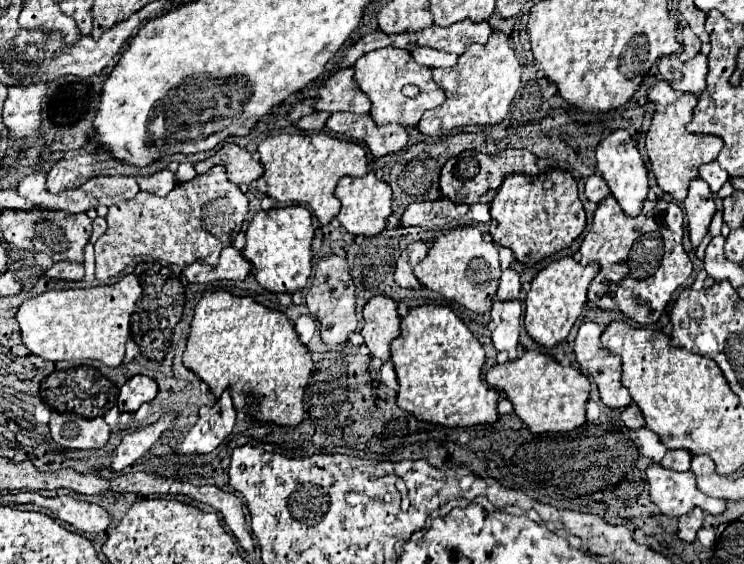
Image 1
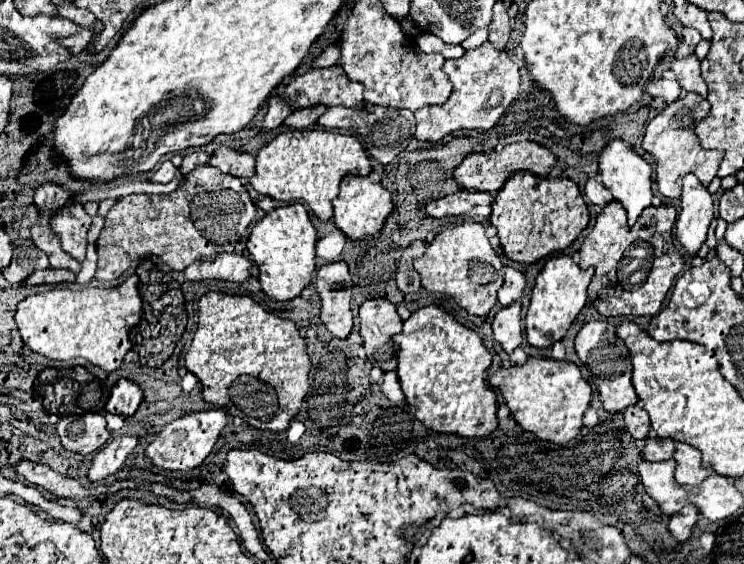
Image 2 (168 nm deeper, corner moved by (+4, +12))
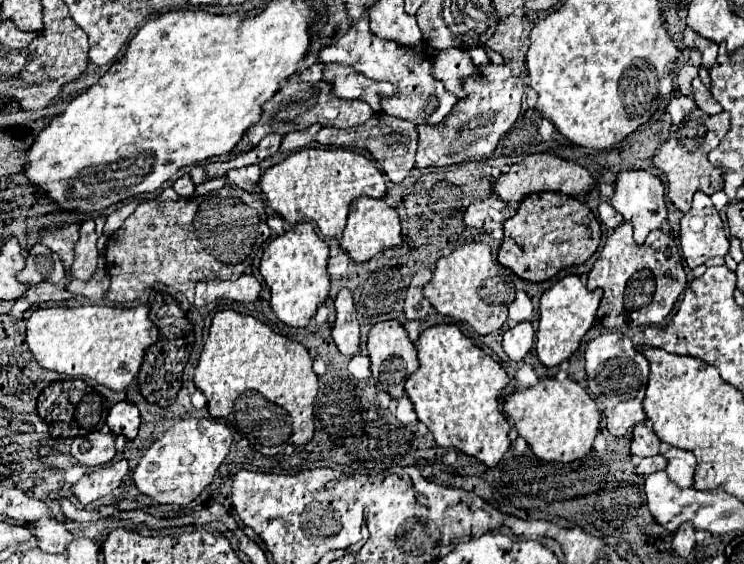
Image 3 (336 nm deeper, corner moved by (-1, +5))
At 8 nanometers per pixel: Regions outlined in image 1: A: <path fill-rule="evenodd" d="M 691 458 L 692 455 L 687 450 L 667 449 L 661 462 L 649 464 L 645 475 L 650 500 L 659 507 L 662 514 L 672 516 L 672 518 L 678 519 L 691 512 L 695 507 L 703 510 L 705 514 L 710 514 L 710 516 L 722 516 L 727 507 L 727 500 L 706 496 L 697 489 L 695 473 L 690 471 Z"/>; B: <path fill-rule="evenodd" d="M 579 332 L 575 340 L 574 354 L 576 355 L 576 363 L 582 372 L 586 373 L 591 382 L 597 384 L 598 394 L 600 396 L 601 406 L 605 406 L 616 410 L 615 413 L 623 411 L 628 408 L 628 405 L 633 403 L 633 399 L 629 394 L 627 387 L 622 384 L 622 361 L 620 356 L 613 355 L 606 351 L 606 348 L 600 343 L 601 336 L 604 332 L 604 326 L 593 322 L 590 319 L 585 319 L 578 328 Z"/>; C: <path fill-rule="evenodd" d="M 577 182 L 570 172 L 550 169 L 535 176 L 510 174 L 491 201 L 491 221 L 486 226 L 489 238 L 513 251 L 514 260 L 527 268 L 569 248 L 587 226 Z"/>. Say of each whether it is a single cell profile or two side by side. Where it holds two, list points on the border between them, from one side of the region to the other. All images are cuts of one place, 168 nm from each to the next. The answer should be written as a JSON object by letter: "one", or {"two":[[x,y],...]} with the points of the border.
{"A":{"two":[[657,463],[669,469],[689,471]]},"B":"one","C":"one"}

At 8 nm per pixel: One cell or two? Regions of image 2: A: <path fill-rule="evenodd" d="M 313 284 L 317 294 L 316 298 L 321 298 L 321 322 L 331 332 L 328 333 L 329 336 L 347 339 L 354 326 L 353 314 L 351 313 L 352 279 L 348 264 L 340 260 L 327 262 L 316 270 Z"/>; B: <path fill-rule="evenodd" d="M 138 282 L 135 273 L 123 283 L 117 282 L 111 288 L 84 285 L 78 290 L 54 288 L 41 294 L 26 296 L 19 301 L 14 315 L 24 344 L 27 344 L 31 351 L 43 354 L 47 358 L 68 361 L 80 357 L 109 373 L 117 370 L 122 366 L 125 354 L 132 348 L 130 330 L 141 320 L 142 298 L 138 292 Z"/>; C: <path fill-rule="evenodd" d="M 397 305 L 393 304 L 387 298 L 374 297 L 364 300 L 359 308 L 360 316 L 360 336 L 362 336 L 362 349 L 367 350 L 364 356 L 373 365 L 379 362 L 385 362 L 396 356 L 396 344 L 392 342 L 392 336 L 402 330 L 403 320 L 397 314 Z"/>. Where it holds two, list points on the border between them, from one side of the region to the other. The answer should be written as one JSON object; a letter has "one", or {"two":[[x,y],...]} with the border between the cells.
{"A":"one","B":"one","C":"one"}

